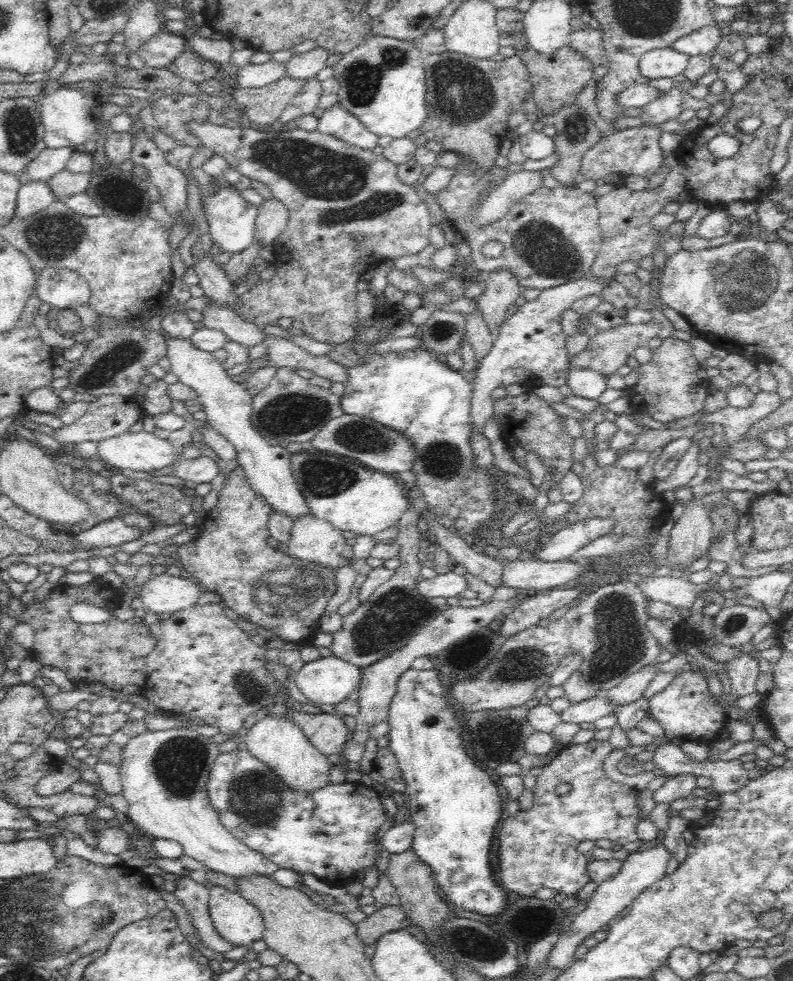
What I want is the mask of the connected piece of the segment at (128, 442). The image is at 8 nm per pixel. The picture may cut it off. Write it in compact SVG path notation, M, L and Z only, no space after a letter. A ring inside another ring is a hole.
M145 431L126 432L97 442L99 460L117 472L154 472L176 464L180 460L179 453L169 441Z

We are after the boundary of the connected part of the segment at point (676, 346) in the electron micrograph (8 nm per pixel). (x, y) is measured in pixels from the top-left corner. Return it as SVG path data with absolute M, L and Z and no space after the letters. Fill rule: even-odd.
M666 337L659 348L652 350L649 362L633 369L638 377L636 384L628 390L632 415L646 413L652 420L668 422L704 412L708 390L696 375L698 365L690 342Z

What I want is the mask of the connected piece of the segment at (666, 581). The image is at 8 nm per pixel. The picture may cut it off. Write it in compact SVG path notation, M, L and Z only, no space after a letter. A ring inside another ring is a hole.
M669 574L665 577L645 577L639 589L652 601L665 602L678 610L686 609L690 612L701 591L708 590L709 586L707 583L695 585L688 578L672 577Z

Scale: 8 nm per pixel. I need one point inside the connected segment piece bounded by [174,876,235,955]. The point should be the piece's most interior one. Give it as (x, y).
(193, 896)

